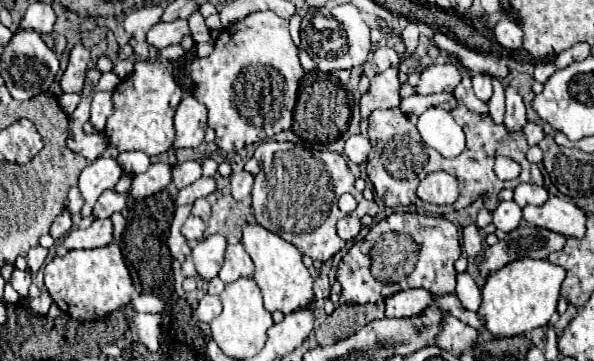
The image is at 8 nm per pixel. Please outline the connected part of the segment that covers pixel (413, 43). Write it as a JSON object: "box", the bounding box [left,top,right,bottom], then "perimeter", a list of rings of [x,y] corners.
{"box":[400,21,420,61],"perimeter":[[[410,21],[410,23],[406,25],[406,29],[402,31],[402,39],[404,39],[404,43],[406,43],[406,51],[400,55],[400,61],[408,61],[408,59],[410,59],[412,51],[418,47],[418,35],[420,35],[420,31],[418,31],[416,23]]]}

